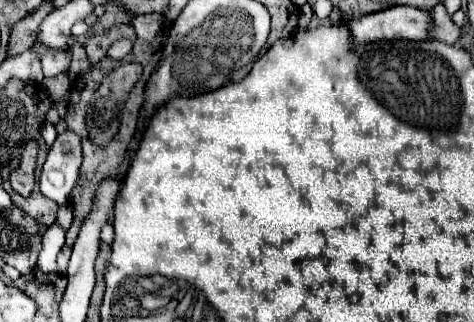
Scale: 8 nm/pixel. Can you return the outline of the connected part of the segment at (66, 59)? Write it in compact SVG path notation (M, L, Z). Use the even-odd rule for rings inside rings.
M34 44L32 48L42 62L44 76L58 76L60 72L64 72L70 66L70 58L72 58L70 52L48 48L48 46L42 46L42 44Z

